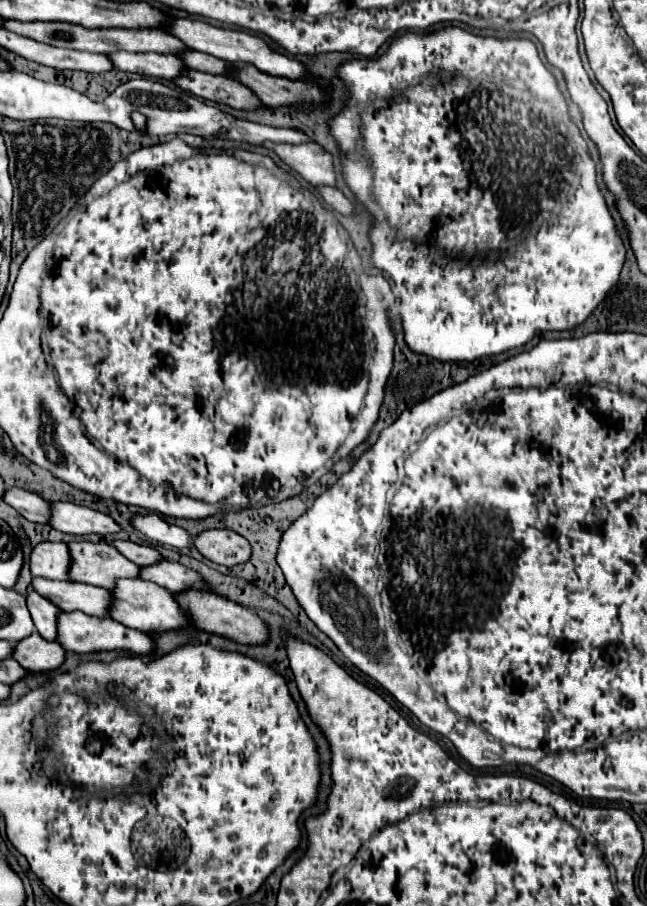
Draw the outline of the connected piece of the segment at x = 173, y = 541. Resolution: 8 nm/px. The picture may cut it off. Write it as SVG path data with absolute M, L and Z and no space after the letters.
M134 513L130 517L130 523L136 531L140 531L150 541L156 541L162 545L172 545L176 549L192 545L192 539L188 537L188 533L184 529L176 527L174 523L168 523L164 517L156 515L156 513Z

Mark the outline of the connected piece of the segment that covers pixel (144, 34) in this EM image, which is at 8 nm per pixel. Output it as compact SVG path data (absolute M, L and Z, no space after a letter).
M4 21L4 29L18 33L22 37L30 37L36 39L40 43L48 43L54 47L66 47L66 49L80 49L80 51L90 51L90 53L114 53L114 51L136 51L136 53L146 53L146 51L154 51L154 53L178 53L184 51L184 43L160 29L88 29L88 27L80 27L74 23L42 23L42 21L32 21L32 23L20 23L20 21Z

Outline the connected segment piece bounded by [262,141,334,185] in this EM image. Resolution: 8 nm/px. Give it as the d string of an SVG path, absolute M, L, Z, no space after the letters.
M262 143L264 149L274 151L286 165L290 165L300 177L312 185L334 185L332 157L318 143Z

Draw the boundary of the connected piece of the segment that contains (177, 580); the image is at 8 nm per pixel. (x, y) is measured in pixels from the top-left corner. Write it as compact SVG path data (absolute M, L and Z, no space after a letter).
M162 559L160 563L154 565L146 565L140 569L140 579L144 581L154 581L160 587L168 589L170 593L178 593L184 591L190 585L196 585L200 581L200 575L180 563Z

